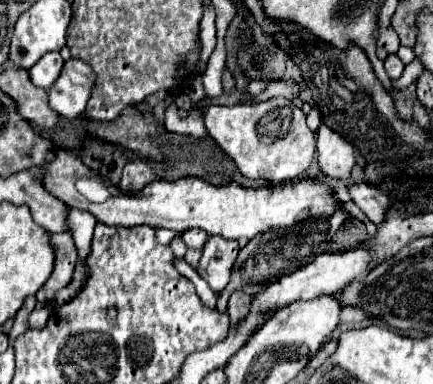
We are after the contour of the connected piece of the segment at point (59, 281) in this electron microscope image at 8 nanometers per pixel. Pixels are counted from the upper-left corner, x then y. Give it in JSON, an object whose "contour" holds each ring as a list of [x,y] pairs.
{"contour":[[[52,234],[52,246],[56,252],[56,264],[54,264],[54,272],[50,274],[44,286],[48,296],[52,296],[70,282],[76,262],[76,246],[72,234]]]}

